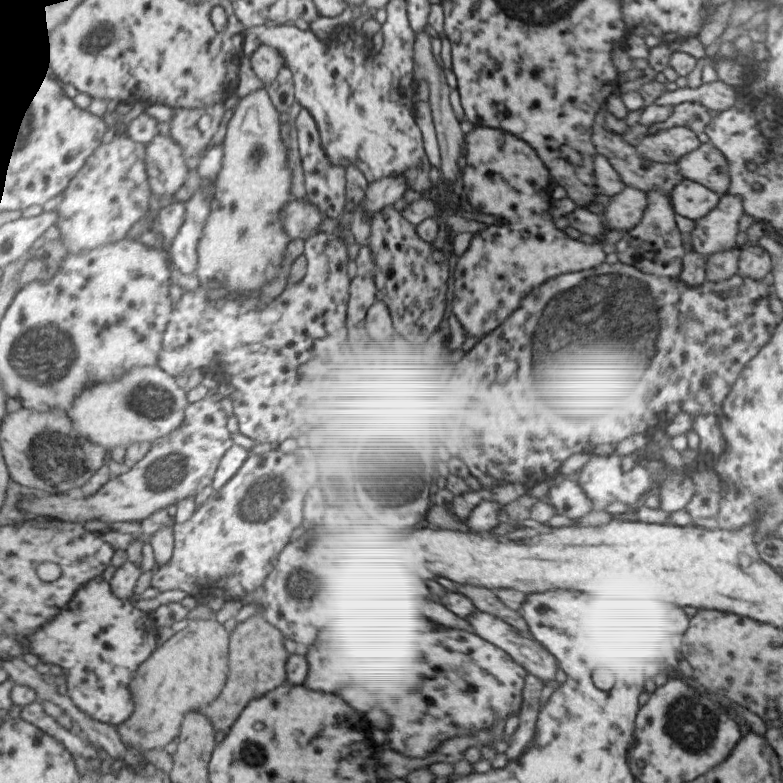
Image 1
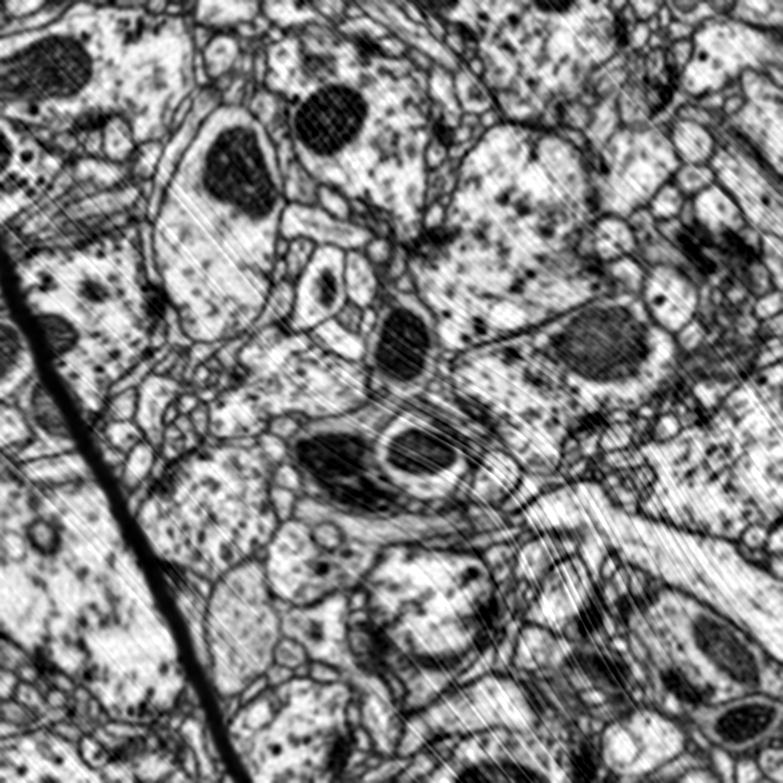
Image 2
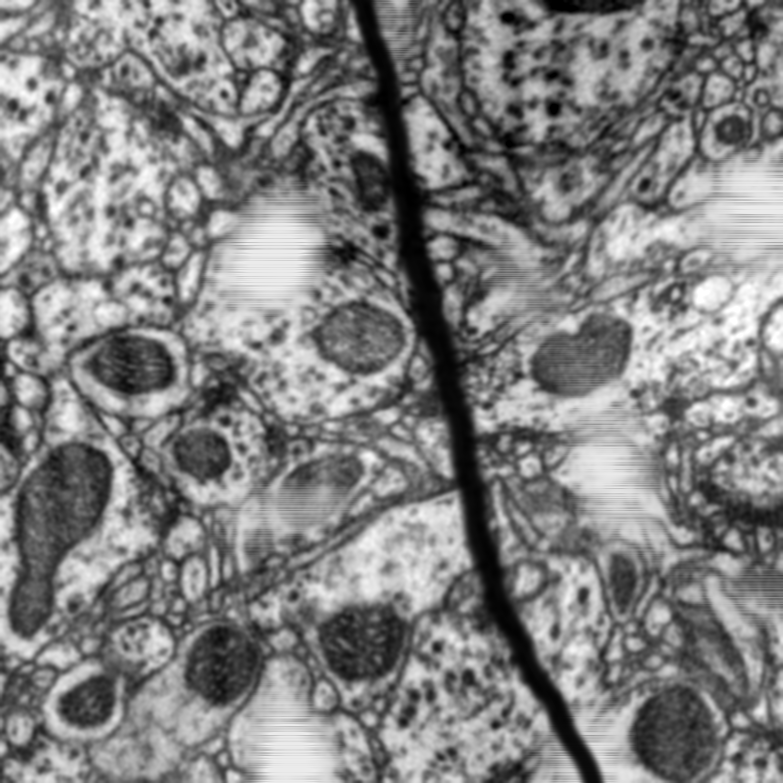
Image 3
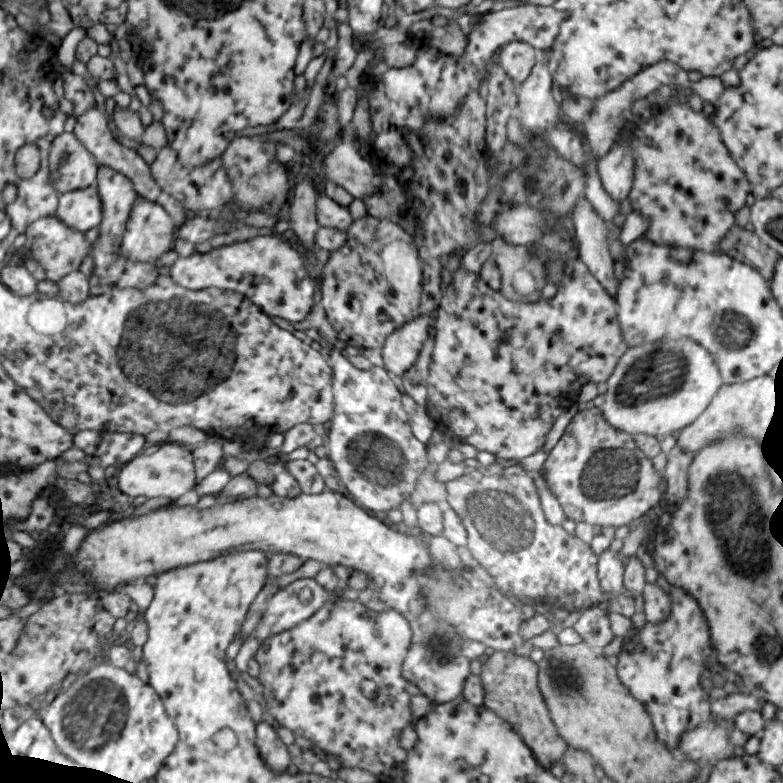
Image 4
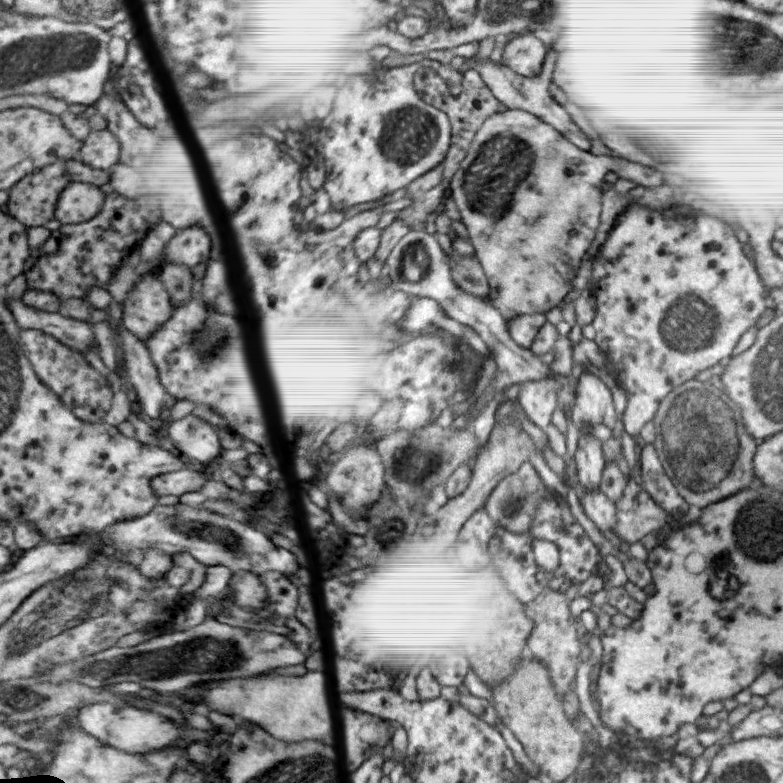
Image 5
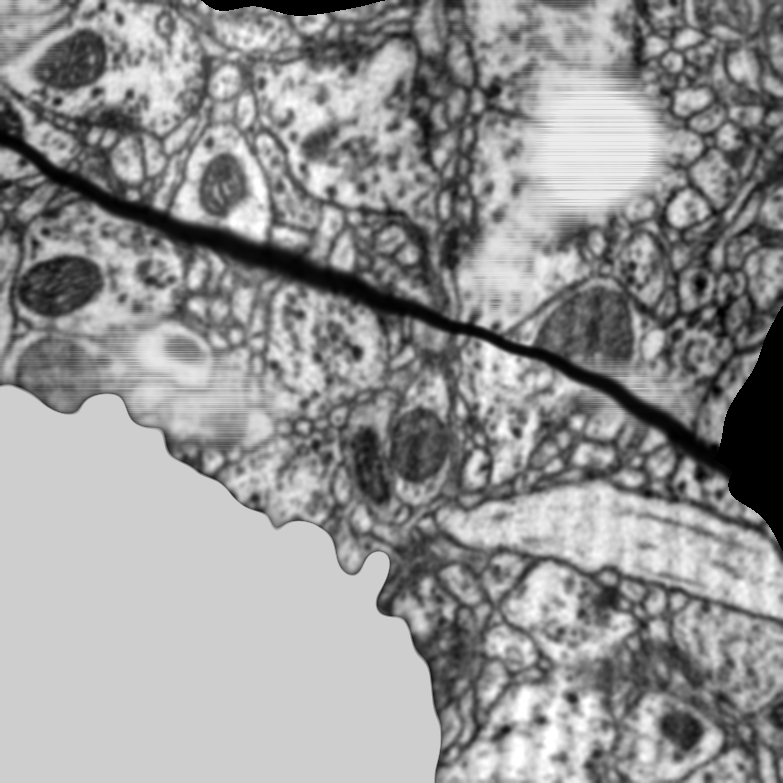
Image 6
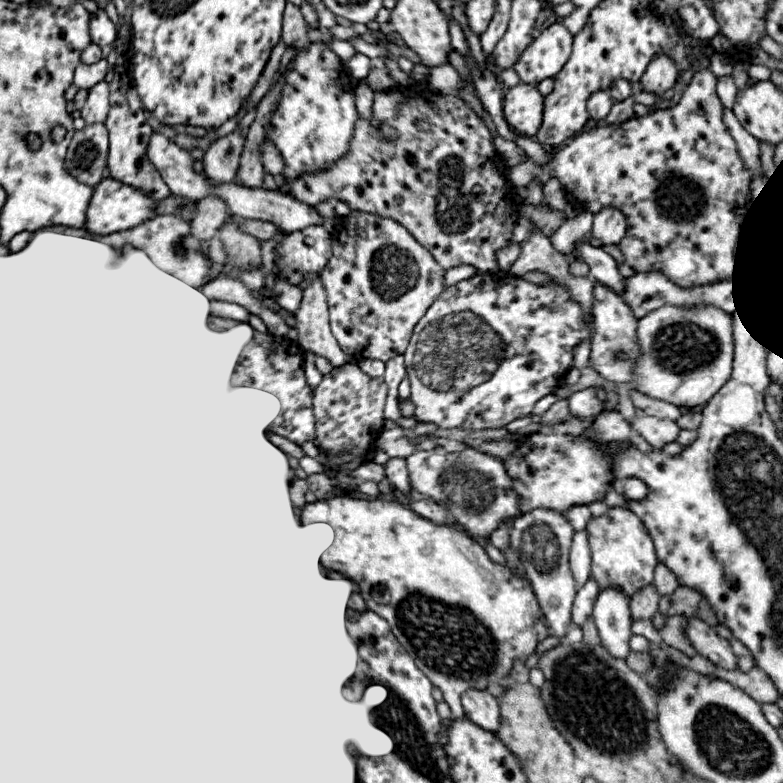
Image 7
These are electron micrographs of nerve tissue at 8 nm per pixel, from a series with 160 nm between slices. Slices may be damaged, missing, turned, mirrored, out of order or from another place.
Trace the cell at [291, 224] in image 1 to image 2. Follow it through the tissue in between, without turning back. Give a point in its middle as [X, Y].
[314, 223]

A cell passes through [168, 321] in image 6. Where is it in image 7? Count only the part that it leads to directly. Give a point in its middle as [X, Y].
[686, 348]

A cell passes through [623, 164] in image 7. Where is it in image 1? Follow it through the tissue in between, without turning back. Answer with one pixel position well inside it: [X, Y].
[106, 202]

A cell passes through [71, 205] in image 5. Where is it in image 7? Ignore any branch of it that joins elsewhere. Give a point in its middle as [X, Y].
[112, 208]

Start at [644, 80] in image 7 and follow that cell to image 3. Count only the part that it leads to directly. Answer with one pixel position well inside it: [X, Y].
[132, 69]

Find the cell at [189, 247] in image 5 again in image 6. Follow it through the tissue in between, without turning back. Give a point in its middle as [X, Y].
[556, 20]

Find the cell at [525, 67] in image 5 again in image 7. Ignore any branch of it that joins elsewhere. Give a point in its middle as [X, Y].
[522, 107]

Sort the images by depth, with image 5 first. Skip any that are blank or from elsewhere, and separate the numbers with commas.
5, 2, 6, 1, 4, 3, 7

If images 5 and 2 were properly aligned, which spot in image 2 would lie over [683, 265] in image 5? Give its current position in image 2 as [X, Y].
[65, 289]

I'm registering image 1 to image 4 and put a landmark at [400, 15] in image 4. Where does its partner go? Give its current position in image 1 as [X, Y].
[366, 22]

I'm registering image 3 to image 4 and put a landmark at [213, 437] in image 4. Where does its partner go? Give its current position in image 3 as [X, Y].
[549, 439]

